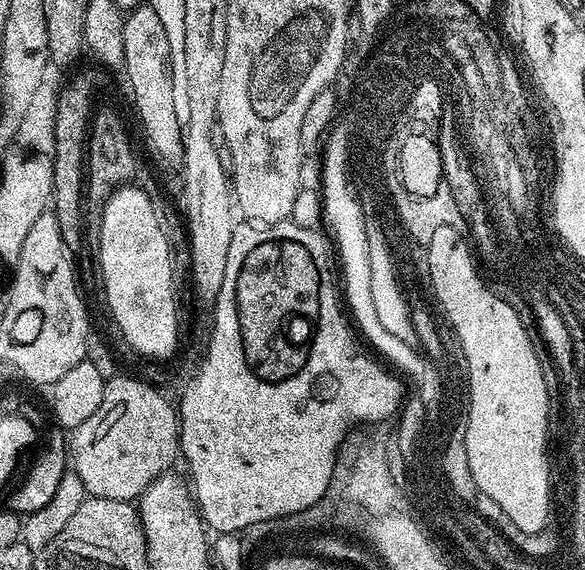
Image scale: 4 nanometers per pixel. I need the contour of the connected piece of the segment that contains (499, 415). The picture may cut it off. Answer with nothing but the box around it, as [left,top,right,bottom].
[426,226,550,532]

